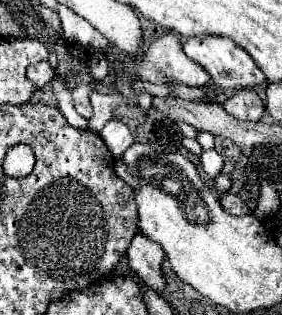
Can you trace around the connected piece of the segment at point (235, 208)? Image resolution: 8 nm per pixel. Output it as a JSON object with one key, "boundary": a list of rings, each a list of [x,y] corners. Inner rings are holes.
{"boundary":[[[229,192],[223,194],[221,204],[223,204],[223,208],[225,208],[229,214],[235,214],[235,216],[249,216],[249,214],[253,214],[251,208],[249,208],[239,196],[229,194]]]}

